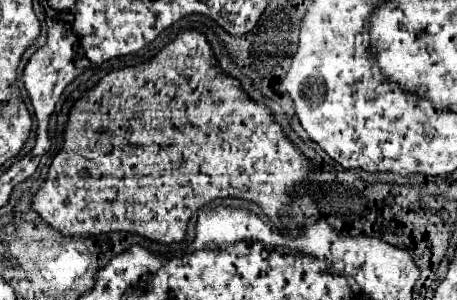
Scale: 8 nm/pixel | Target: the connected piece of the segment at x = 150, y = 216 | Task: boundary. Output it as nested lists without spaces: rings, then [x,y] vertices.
[[[184,31],[170,45],[166,45],[154,59],[150,59],[138,67],[126,67],[126,69],[116,69],[116,71],[108,73],[92,91],[88,91],[80,101],[76,101],[76,105],[70,113],[68,127],[66,127],[64,147],[54,157],[48,179],[42,185],[42,189],[36,193],[32,209],[38,215],[42,215],[42,219],[48,225],[52,225],[54,229],[58,229],[62,235],[96,235],[96,233],[100,235],[100,233],[110,233],[110,231],[130,231],[130,233],[138,233],[146,239],[154,239],[162,245],[170,245],[170,243],[184,241],[186,225],[200,207],[204,207],[216,199],[226,199],[226,197],[240,197],[240,199],[258,203],[262,207],[262,211],[272,219],[272,223],[280,225],[278,211],[292,201],[292,193],[294,193],[296,185],[304,177],[308,177],[312,171],[314,171],[314,167],[310,165],[310,161],[304,155],[300,155],[300,151],[288,141],[288,137],[282,133],[282,127],[270,115],[270,109],[250,101],[246,97],[246,93],[240,89],[240,83],[234,77],[224,75],[218,69],[216,59],[212,55],[212,47],[208,45],[206,37],[198,31]]]

